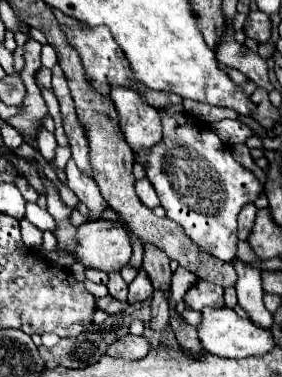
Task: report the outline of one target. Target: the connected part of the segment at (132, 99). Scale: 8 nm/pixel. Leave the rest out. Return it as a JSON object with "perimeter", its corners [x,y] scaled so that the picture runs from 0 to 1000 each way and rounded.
{"perimeter":[[[433,231],[397,236],[390,257],[418,294],[426,347],[440,353],[440,374],[461,385],[475,416],[567,379],[574,326],[546,284],[532,284],[489,247]]]}

